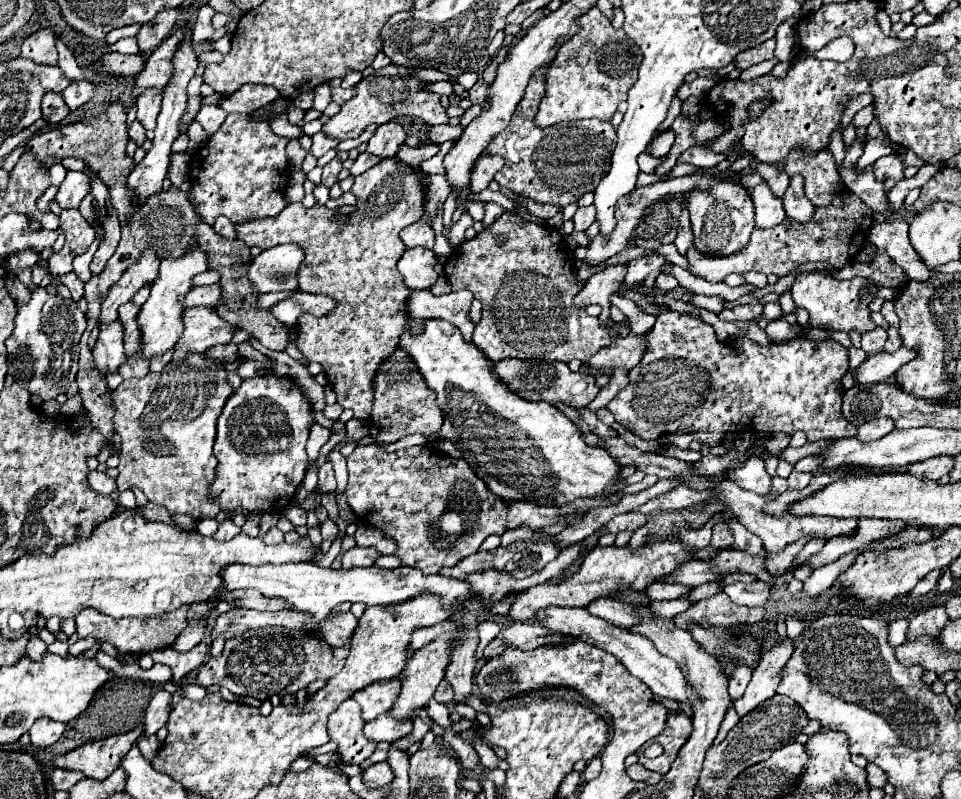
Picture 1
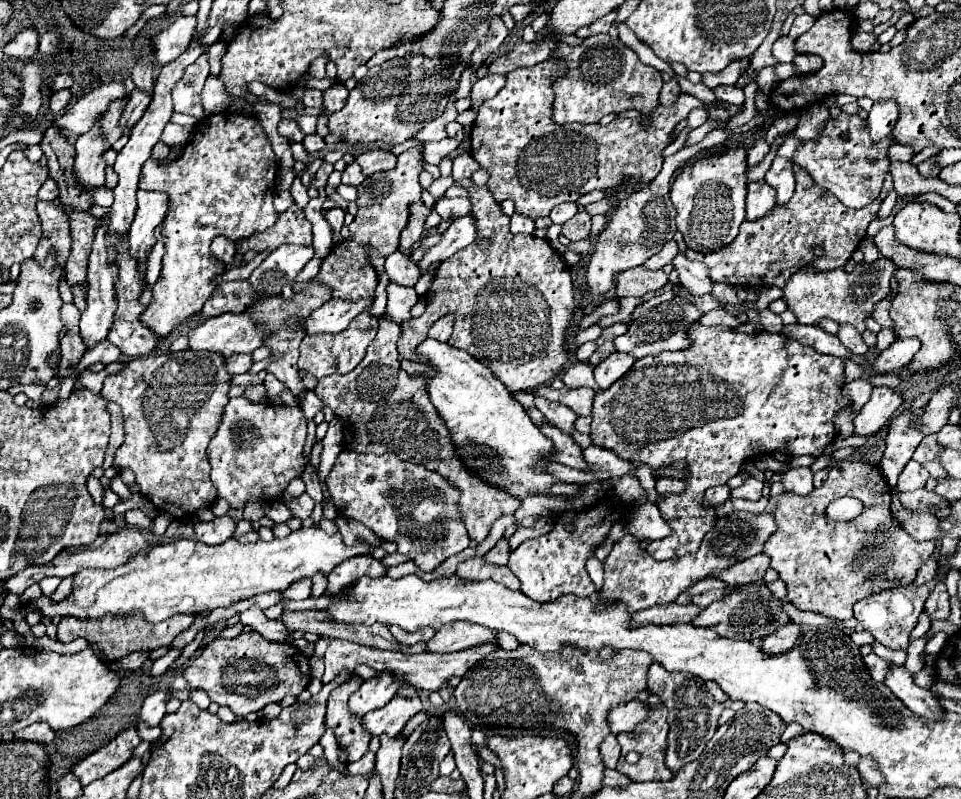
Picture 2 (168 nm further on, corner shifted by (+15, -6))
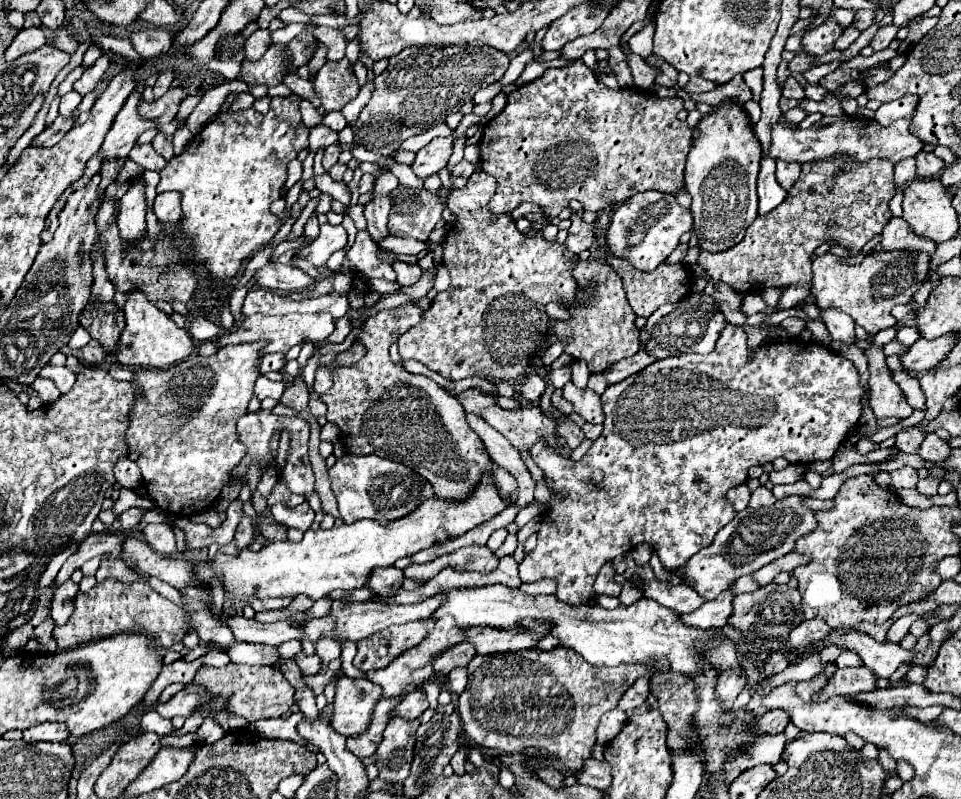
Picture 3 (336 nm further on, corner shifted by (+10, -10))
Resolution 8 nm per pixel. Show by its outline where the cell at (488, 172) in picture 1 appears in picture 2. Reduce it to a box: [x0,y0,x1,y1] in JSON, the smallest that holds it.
[453,154,481,182]

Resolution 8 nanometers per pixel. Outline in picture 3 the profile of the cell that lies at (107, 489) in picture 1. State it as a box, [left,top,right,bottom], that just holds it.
[120,508,144,530]

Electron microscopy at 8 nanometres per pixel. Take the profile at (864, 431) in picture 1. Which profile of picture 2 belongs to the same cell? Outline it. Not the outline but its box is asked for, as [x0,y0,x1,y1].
[853,386,903,438]

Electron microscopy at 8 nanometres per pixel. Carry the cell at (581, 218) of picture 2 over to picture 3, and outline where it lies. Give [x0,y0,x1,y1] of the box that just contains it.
[566,216,594,254]

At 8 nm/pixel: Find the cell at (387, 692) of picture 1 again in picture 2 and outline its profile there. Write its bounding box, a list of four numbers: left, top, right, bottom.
[349,672,403,716]

